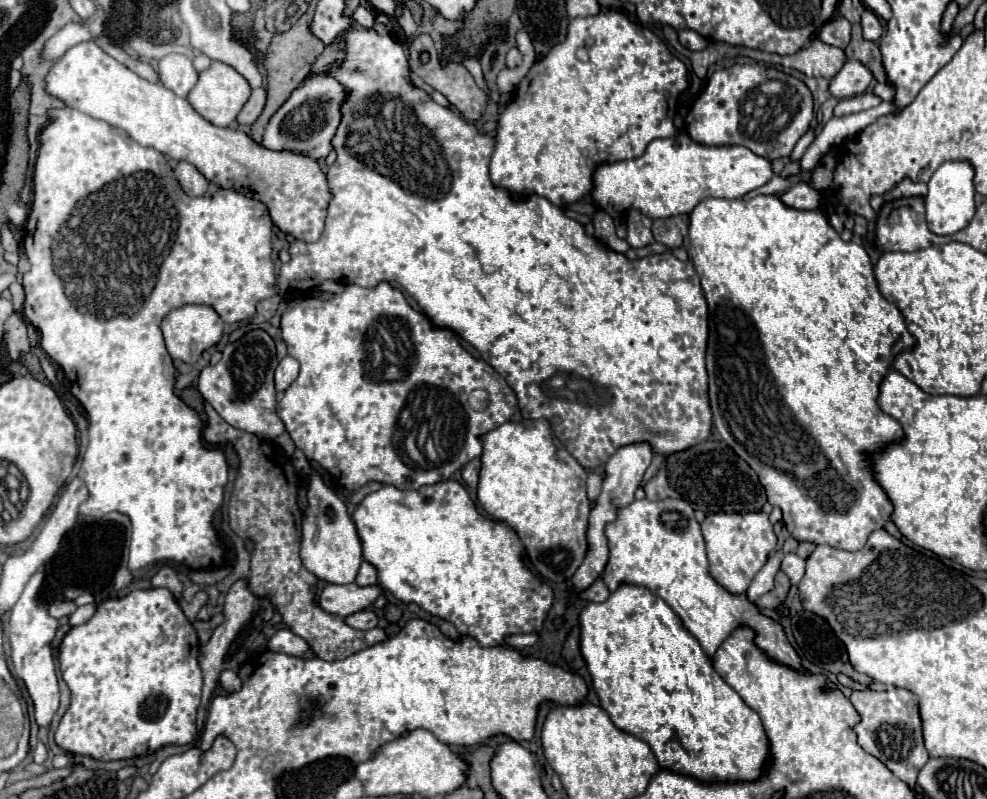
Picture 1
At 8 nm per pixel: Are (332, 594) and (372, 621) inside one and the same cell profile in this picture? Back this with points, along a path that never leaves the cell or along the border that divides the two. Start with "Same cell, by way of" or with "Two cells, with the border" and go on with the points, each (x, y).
Two cells, with the border (345, 619), (348, 616), (355, 614), (356, 612), (361, 612), (362, 610), (373, 608)

